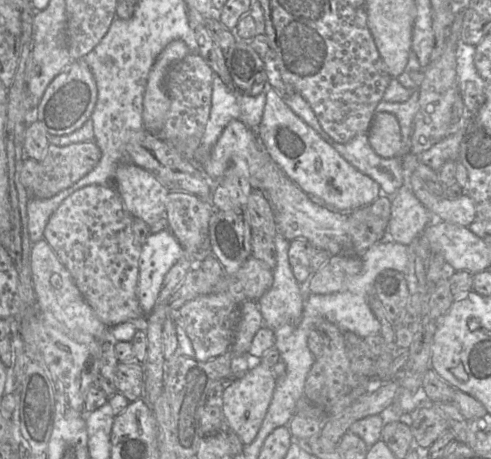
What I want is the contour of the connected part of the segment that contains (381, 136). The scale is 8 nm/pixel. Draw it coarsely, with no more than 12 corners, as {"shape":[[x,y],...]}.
{"shape":[[376,114],[367,135],[379,156],[399,155],[401,129],[393,114]]}

